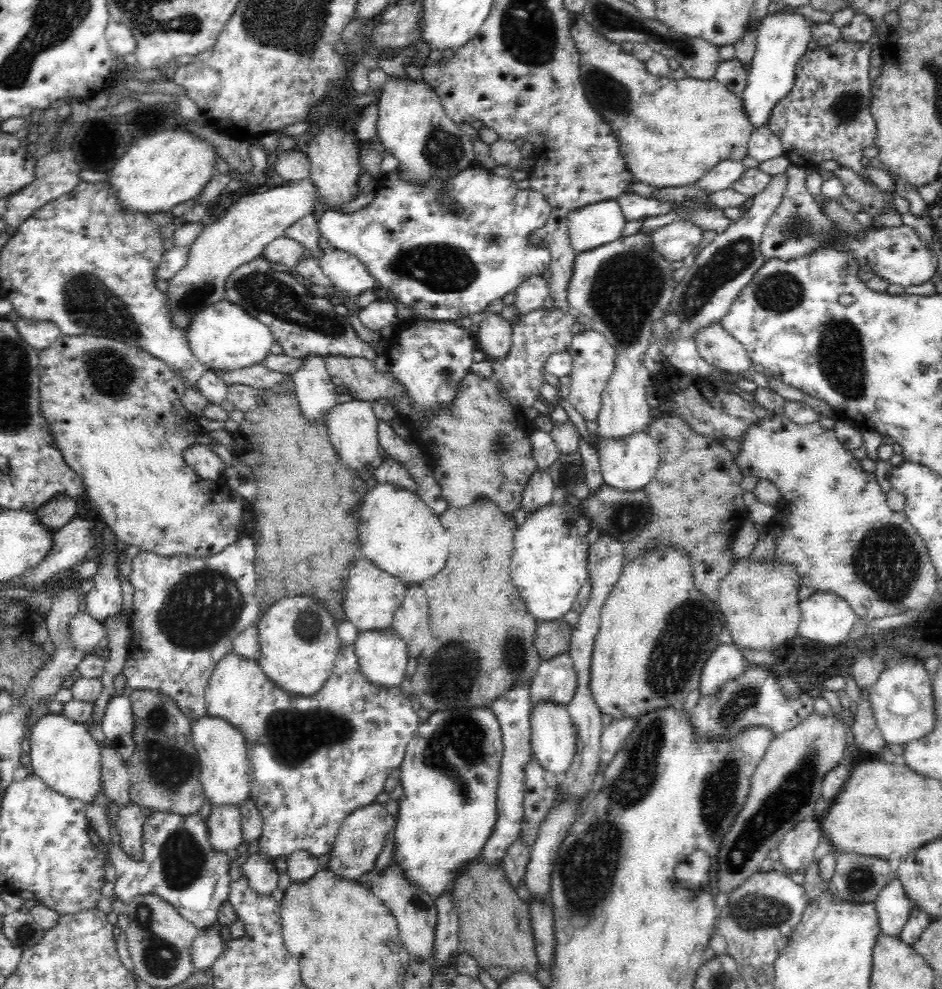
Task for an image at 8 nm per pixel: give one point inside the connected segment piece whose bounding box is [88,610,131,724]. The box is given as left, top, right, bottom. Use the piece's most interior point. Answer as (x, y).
(117, 626)

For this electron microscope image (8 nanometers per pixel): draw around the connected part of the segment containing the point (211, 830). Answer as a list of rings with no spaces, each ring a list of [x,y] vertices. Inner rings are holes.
[[[214,807],[205,821],[209,844],[214,851],[236,850],[242,844],[239,807]]]

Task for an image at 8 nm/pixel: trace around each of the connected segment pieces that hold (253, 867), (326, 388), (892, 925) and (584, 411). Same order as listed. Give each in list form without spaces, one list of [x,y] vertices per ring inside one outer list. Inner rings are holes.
[[[254,853],[248,855],[247,860],[241,866],[250,888],[259,895],[271,895],[272,891],[277,888],[279,874],[274,865],[274,861],[261,854]]]
[[[310,353],[302,366],[293,372],[294,396],[307,423],[314,424],[330,414],[336,406],[336,386],[330,378],[322,356]]]
[[[896,878],[888,882],[874,901],[880,932],[892,938],[899,938],[902,926],[910,916],[912,906],[903,884]]]
[[[590,329],[574,335],[567,350],[573,363],[569,373],[569,394],[565,397],[584,420],[596,420],[600,412],[602,392],[614,372],[614,347],[608,344],[603,334]]]

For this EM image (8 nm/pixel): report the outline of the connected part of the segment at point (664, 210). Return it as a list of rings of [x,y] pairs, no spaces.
[[[632,192],[618,196],[617,201],[626,222],[634,222],[634,220],[649,216],[668,214],[670,207],[674,206],[672,202],[657,202]]]

